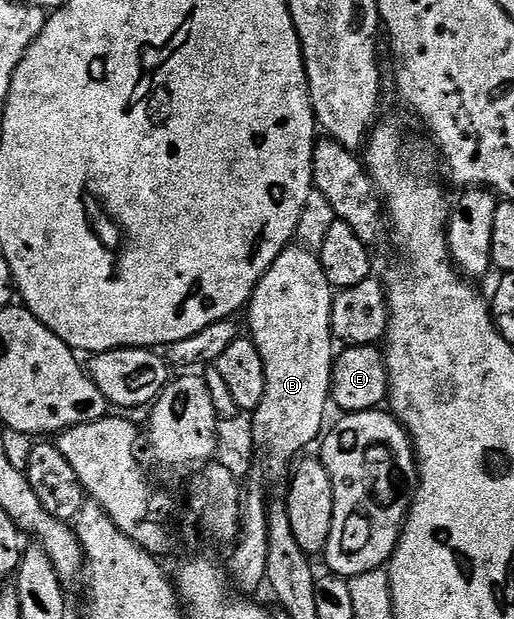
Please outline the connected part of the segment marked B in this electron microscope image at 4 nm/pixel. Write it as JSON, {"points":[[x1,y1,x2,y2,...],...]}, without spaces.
{"points":[[288,246,259,279,246,309,247,320,251,323,249,336,255,341,265,366,265,398,261,398,261,406,255,408,252,430,258,459,263,459,263,468,275,484,282,485,288,479,293,461,303,454,298,452,305,451,315,439,316,443,325,432,323,419,327,416,331,398,331,365,337,355,337,344,331,335,334,301,335,292,329,278,325,278,318,255,306,246]]}

